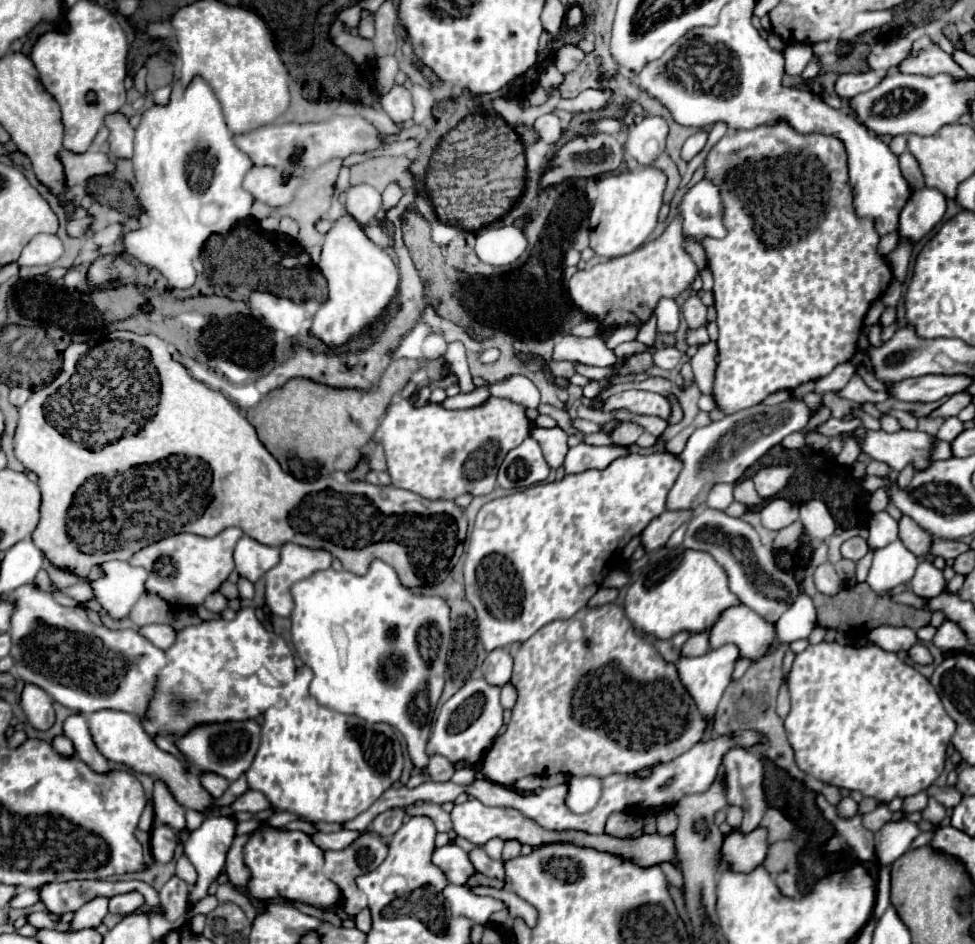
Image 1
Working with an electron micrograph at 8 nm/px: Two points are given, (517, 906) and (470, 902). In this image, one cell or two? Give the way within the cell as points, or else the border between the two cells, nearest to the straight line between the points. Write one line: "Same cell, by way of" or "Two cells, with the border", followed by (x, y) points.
Two cells, with the border (478, 891), (480, 895), (492, 896), (494, 899), (502, 900), (505, 903), (506, 907)

